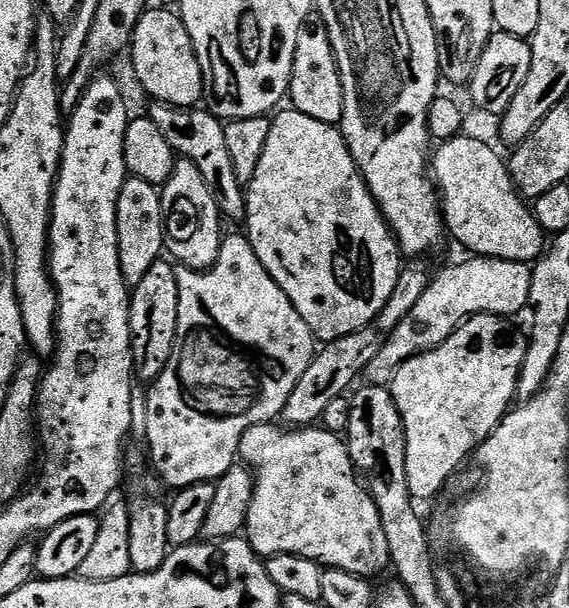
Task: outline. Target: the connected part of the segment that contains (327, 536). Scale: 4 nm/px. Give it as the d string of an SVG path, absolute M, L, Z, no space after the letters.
M278 423L258 424L245 430L245 434L239 443L238 459L242 461L253 473L254 488L252 490L252 501L249 502L247 522L245 525L245 539L250 544L255 555L260 558L272 556L300 556L314 560L316 564L324 569L336 568L345 570L349 574L357 574L364 578L375 578L378 572L388 571L391 568L391 555L389 554L389 542L385 539L385 530L381 526L381 514L377 514L377 506L373 502L371 493L367 491L360 473L357 471L346 443L336 433L327 431L322 426L296 427L288 430L286 427L278 428Z

